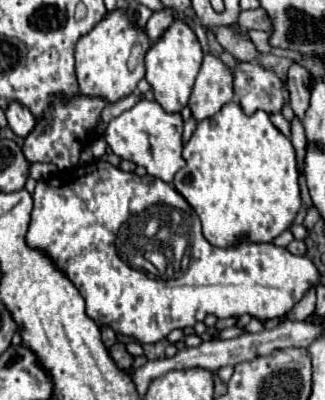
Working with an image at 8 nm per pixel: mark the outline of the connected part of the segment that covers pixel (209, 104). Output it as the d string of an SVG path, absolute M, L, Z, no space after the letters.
M206 55L188 101L192 117L200 123L216 115L226 103L232 101L232 95L230 69L220 61L220 57Z

